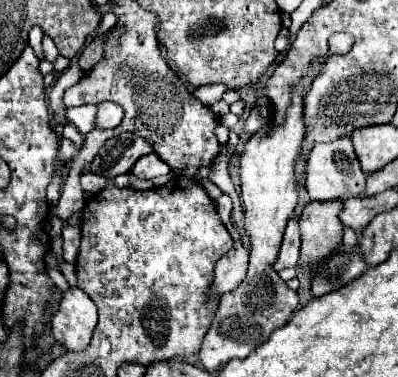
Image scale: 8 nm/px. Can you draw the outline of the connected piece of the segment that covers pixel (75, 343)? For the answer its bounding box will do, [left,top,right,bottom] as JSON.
[52,288,98,352]

